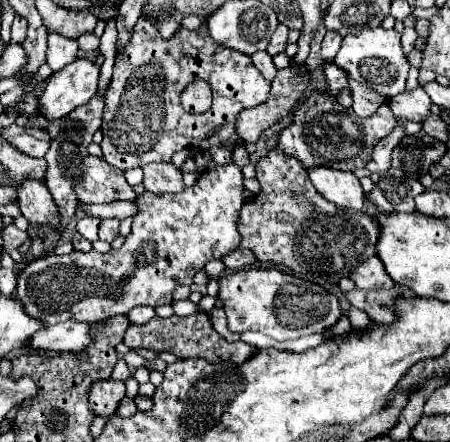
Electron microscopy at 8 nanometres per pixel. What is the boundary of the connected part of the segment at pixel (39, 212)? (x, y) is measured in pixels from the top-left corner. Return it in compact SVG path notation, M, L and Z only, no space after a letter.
M27 180L17 190L19 190L19 208L31 226L41 228L49 224L49 228L59 230L61 214L57 212L57 204L53 204L53 198L49 196L49 190L45 188L43 182Z

